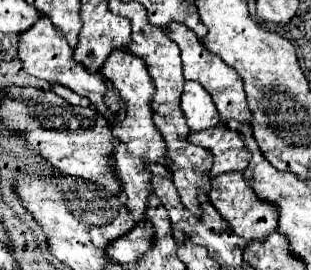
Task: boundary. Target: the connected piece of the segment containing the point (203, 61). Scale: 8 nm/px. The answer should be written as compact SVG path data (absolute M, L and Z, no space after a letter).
M169 23L163 27L163 31L179 45L181 57L183 57L183 77L185 81L197 81L205 87L205 91L213 97L213 103L221 115L223 121L249 121L249 111L247 111L247 101L245 101L245 91L241 85L241 79L237 77L235 69L229 69L219 57L213 57L207 49L201 49L201 41L191 29L185 29L181 23Z

